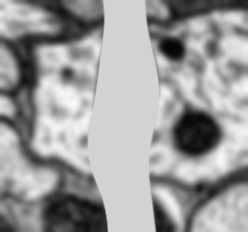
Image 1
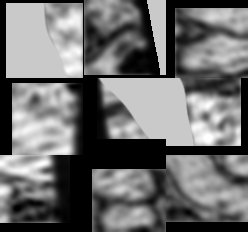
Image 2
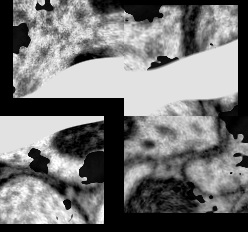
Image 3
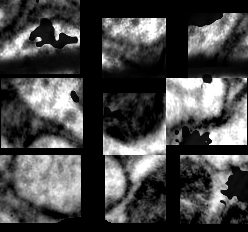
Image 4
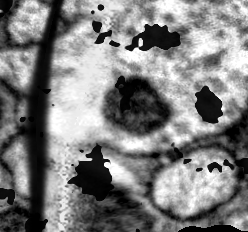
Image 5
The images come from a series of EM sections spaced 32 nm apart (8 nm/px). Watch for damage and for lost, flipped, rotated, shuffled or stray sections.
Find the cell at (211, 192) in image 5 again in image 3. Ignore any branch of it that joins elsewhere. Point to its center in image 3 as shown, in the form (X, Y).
(28, 204)

